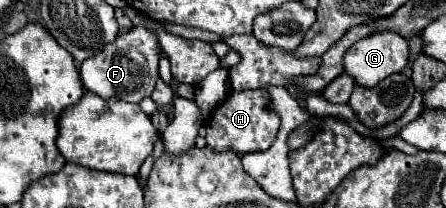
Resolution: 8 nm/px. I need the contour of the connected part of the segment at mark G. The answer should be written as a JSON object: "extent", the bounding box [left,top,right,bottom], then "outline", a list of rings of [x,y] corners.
{"extent":[344,31,408,87],"outline":[[[382,31],[356,41],[344,57],[344,71],[360,87],[376,87],[408,63],[408,41],[396,33]]]}

